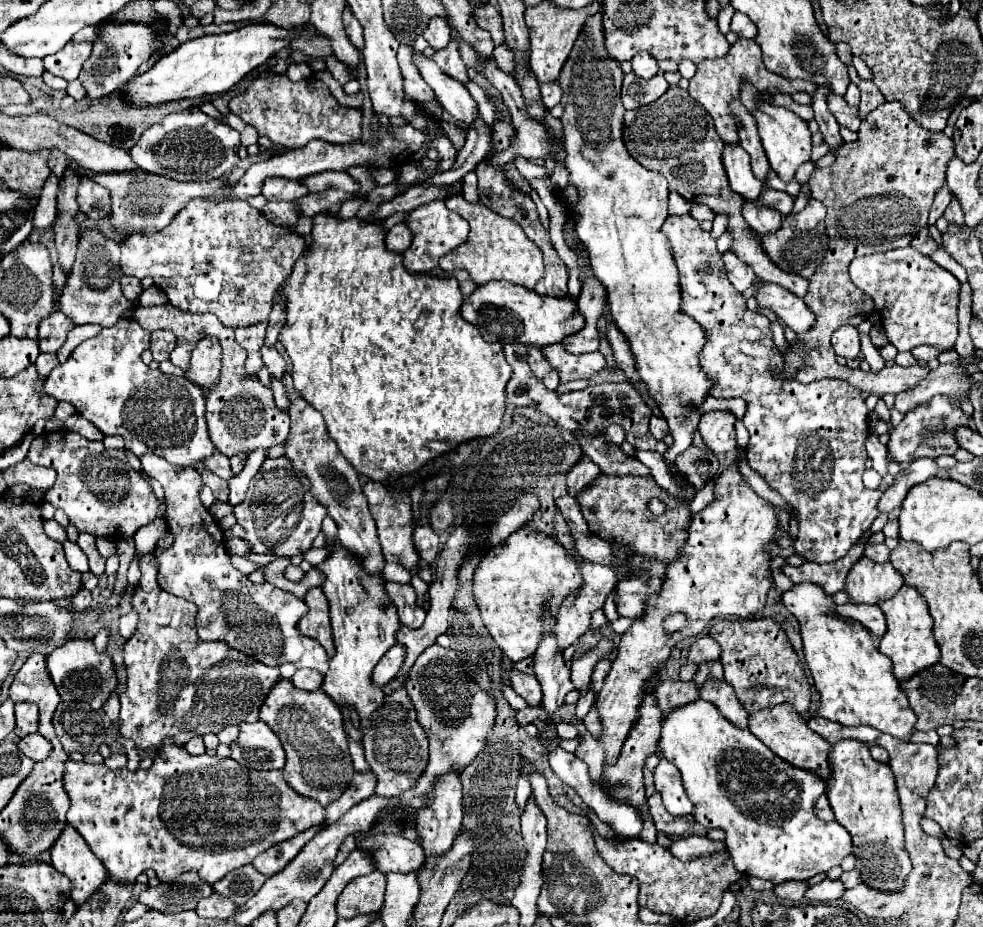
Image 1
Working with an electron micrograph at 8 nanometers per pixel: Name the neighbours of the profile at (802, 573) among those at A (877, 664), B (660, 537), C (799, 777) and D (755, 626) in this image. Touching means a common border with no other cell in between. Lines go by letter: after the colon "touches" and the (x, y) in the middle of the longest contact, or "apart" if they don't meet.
A: touches (817, 585)
B: apart
C: apart
D: apart

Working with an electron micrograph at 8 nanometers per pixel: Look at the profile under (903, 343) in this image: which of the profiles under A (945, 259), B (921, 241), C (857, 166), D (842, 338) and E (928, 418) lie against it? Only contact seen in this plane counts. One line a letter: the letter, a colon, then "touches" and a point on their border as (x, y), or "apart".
A: touches (945, 269)
B: touches (918, 251)
C: touches (864, 256)
D: apart
E: apart

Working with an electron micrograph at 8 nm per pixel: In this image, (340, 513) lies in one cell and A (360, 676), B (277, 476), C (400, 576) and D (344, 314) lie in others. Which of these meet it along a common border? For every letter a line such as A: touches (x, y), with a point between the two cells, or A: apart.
A: touches (357, 560)
B: touches (311, 490)
C: touches (382, 570)
D: touches (327, 431)

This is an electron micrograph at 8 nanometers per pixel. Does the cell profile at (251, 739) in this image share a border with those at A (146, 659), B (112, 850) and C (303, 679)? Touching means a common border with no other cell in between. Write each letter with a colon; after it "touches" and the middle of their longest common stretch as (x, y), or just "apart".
A: touches (248, 722)
B: touches (253, 769)
C: apart

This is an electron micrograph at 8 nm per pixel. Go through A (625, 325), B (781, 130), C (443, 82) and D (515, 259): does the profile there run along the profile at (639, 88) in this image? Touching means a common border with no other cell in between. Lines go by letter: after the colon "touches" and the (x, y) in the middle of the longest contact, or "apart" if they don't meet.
A: touches (620, 95)
B: apart
C: apart
D: apart

